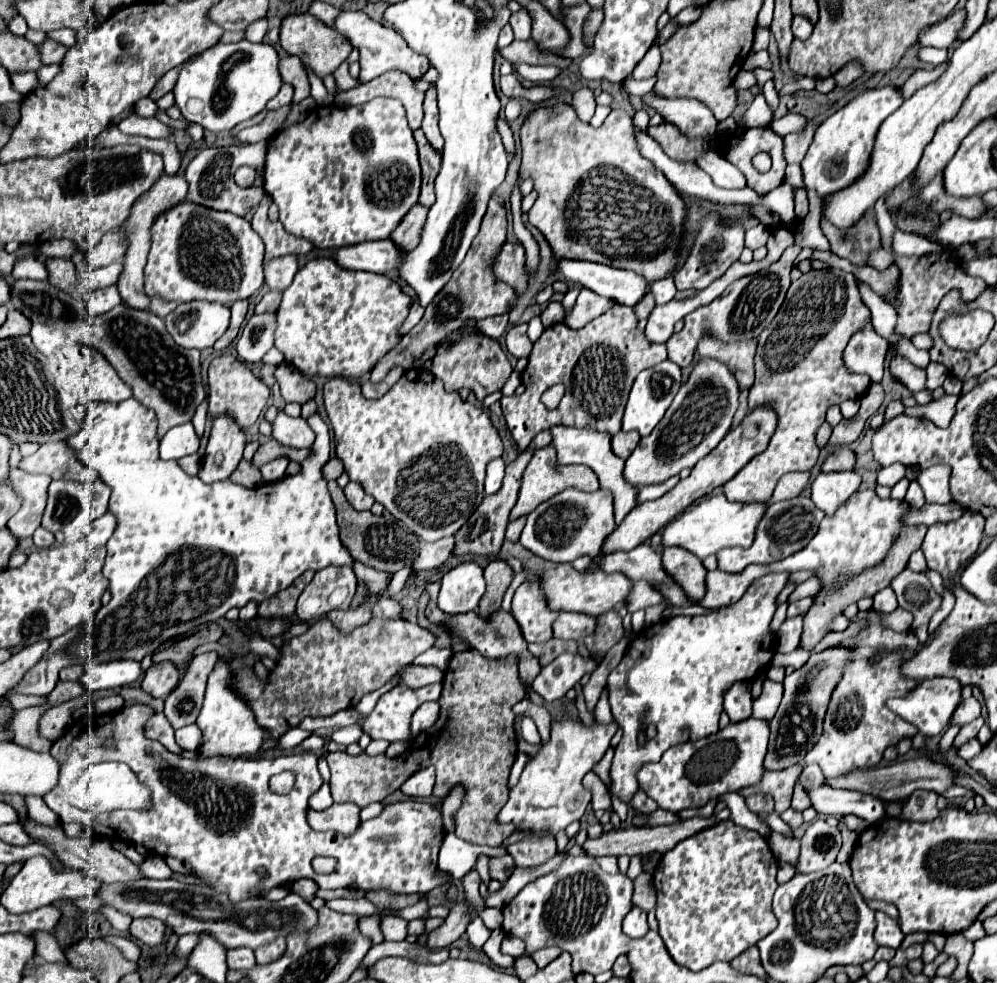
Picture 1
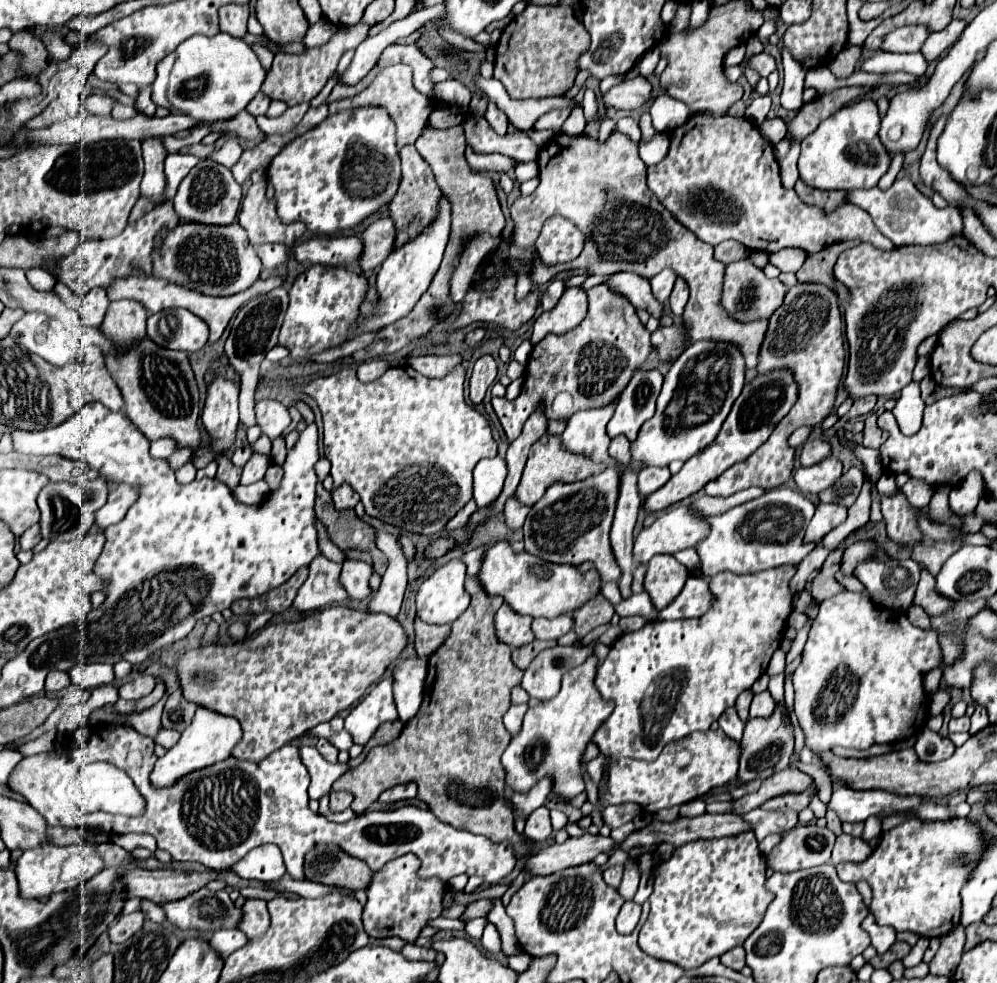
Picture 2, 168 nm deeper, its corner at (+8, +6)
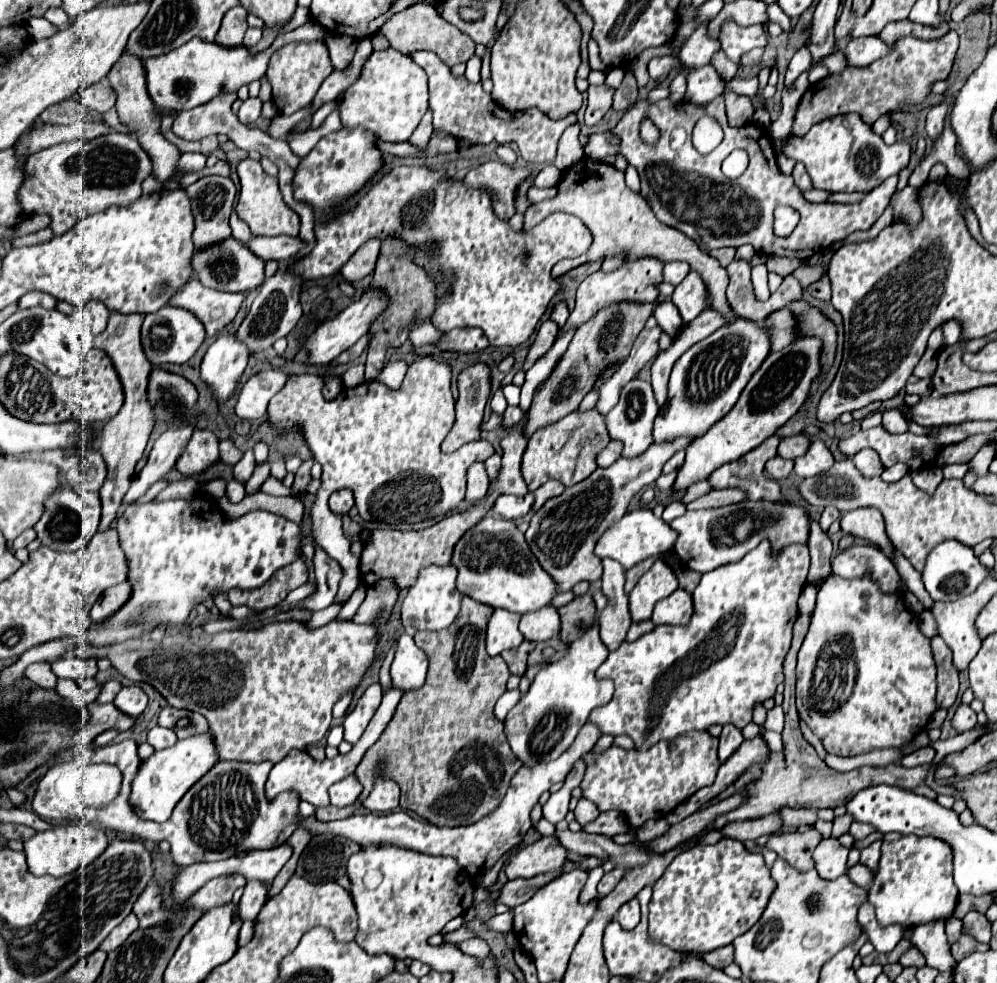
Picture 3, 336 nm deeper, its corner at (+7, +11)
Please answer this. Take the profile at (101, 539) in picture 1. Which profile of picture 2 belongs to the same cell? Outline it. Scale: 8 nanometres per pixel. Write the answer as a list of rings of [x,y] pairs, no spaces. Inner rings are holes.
[[[131,486],[111,488],[109,500],[105,502],[105,506],[95,512],[95,526],[105,530],[107,526],[119,522],[127,514],[127,510],[135,502],[135,498],[137,498],[137,494],[135,494],[135,488],[131,488]]]

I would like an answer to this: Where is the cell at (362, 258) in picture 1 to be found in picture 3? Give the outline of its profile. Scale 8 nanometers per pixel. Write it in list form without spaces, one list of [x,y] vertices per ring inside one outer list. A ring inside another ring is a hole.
[[[252,237],[252,241],[246,243],[246,247],[260,257],[262,261],[284,261],[288,259],[292,253],[296,253],[296,249],[300,249],[300,245],[304,245],[298,237]]]

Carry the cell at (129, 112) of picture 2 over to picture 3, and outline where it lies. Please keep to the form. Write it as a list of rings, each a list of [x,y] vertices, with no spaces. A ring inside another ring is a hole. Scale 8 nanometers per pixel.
[[[96,83],[96,85],[90,85],[86,89],[80,91],[80,103],[92,111],[98,111],[98,113],[106,113],[108,109],[114,107],[116,103],[116,93],[110,85],[106,83]]]

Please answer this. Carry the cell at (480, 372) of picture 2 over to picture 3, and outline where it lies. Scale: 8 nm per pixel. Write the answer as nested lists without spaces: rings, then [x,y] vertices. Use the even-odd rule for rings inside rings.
[[[476,363],[464,369],[458,377],[458,401],[456,401],[456,421],[446,439],[442,441],[444,453],[454,453],[462,445],[480,439],[480,423],[484,405],[490,395],[490,369]]]

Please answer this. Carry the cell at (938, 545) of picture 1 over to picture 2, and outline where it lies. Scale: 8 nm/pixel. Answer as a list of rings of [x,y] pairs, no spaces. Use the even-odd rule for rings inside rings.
[[[841,592],[823,600],[819,614],[809,630],[803,650],[803,662],[795,670],[795,714],[805,734],[805,746],[819,758],[835,746],[867,750],[873,744],[897,742],[915,736],[925,724],[927,692],[923,688],[923,674],[937,668],[941,648],[933,628],[923,630],[907,620],[905,612],[875,608],[867,594]]]

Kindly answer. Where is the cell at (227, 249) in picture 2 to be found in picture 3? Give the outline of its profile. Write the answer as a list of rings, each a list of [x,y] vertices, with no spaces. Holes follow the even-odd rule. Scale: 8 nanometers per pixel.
[[[234,237],[222,241],[220,245],[212,245],[212,249],[206,249],[204,253],[196,253],[192,265],[196,269],[194,277],[198,277],[200,283],[210,289],[228,293],[246,293],[258,289],[264,283],[264,261],[256,259],[256,255],[252,255],[250,249],[246,249]]]

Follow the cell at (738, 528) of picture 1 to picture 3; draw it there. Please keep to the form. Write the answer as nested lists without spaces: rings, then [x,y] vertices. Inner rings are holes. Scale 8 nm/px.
[[[640,507],[634,511],[628,511],[620,521],[612,523],[606,533],[600,537],[600,541],[596,543],[594,553],[604,559],[610,557],[614,561],[618,561],[624,569],[634,567],[636,563],[652,557],[652,555],[660,555],[664,551],[672,549],[672,541],[676,541],[676,533],[672,533],[672,529],[668,527],[668,523],[660,521],[648,507]]]

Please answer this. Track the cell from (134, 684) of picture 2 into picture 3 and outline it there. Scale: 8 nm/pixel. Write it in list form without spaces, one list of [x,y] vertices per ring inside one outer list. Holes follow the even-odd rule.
[[[130,685],[130,687],[120,689],[120,693],[114,699],[114,705],[124,715],[138,719],[142,715],[142,711],[146,709],[146,705],[148,705],[148,697],[138,685]]]

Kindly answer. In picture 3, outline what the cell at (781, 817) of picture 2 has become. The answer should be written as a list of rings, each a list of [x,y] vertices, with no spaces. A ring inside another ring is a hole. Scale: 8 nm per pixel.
[[[784,809],[784,813],[780,813],[786,825],[810,825],[814,827],[818,815],[816,811],[806,811],[806,809]]]

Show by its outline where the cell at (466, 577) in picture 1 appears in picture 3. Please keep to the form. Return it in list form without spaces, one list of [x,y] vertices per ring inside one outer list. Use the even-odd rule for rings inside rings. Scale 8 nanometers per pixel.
[[[444,565],[444,567],[426,567],[418,573],[416,583],[410,587],[402,609],[400,609],[400,619],[404,629],[412,627],[416,631],[440,631],[446,629],[458,615],[460,609],[460,599],[462,595],[456,589],[456,569],[452,569],[452,565]]]

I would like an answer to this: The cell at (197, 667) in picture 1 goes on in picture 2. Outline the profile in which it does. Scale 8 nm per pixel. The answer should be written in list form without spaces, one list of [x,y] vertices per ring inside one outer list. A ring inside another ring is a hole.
[[[175,690],[173,694],[169,694],[165,702],[165,710],[161,718],[163,728],[173,728],[173,730],[183,732],[191,724],[193,714],[195,714],[195,704],[185,700],[181,690]]]

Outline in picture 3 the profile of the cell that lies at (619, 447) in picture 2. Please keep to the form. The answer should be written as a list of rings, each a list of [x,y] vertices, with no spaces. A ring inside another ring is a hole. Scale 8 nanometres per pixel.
[[[610,441],[598,455],[596,455],[596,465],[598,467],[610,467],[622,453],[620,441]]]

